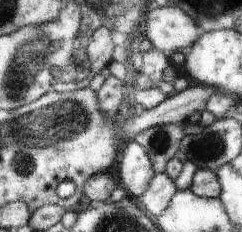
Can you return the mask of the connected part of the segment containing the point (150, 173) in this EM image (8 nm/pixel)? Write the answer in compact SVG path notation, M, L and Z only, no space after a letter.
M136 140L127 145L122 156L119 162L121 183L128 194L138 199L149 190L158 175L155 164L147 148Z

